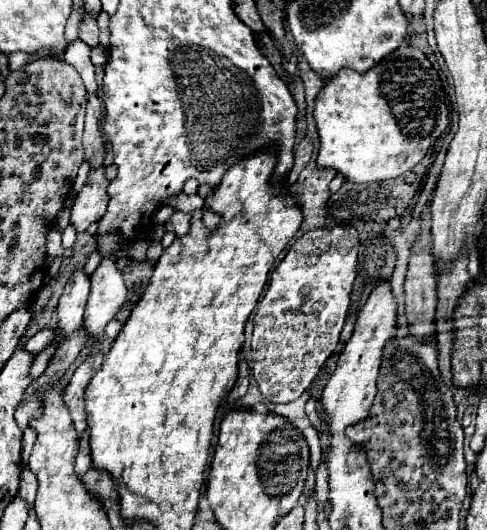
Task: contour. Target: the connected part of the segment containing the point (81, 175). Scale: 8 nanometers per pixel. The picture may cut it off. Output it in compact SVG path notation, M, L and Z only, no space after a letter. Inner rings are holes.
M85 160L80 166L78 170L77 178L75 179L75 182L73 183L72 186L72 194L70 196L70 199L72 201L75 200L79 190L81 190L83 184L85 184L88 173L89 173L89 161Z

